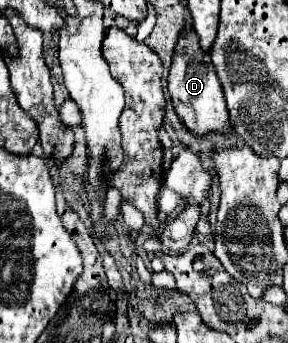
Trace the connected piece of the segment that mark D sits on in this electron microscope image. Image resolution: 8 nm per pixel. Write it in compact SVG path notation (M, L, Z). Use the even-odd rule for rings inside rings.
M183 26L175 52L173 52L173 64L169 70L169 80L167 88L171 92L171 100L175 106L175 112L179 114L181 122L195 132L197 136L205 136L207 132L231 132L229 126L229 112L225 106L225 96L221 82L215 76L215 68L211 62L209 52L201 50L199 46L199 36L195 34L193 26Z

